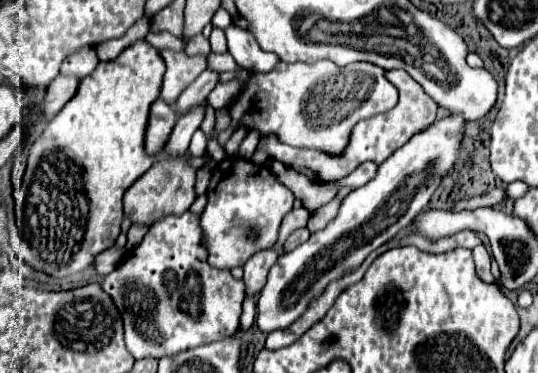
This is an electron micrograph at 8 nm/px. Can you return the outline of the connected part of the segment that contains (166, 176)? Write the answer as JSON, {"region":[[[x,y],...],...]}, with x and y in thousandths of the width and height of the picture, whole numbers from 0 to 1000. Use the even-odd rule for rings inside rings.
{"region":[[[348,421],[336,426],[303,426],[288,437],[273,464],[266,464],[232,517],[229,528],[229,566],[243,598],[281,609],[292,592],[307,587],[310,576],[336,576],[344,571],[355,544],[362,539],[362,453],[348,442]]]}

